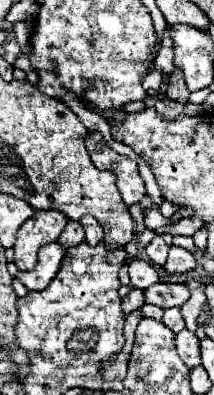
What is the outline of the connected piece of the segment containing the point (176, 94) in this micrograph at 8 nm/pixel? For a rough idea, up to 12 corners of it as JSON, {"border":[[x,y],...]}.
{"border":[[173,70],[167,96],[177,102],[187,102],[189,90],[181,70]]}

